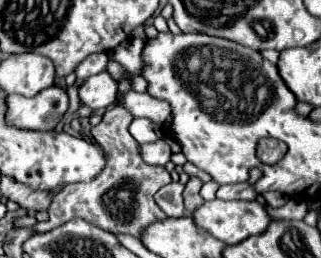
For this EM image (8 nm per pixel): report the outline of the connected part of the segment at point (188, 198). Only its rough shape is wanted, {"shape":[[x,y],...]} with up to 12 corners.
{"shape":[[190,177],[186,183],[184,205],[194,213],[204,203],[200,197],[202,181]]}

